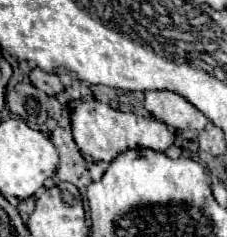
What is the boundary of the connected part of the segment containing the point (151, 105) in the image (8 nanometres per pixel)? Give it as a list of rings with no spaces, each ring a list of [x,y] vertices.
[[[169,90],[145,92],[145,108],[175,130],[203,130],[207,118],[183,96]]]

